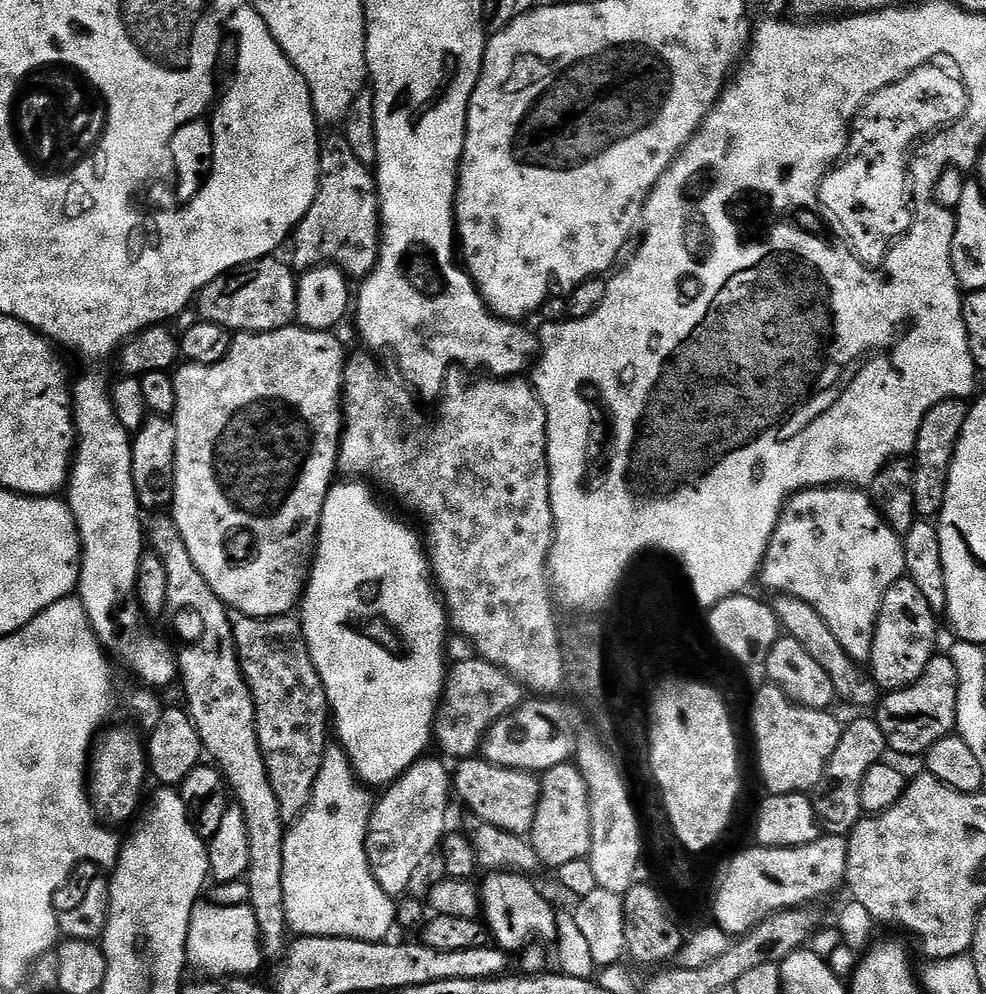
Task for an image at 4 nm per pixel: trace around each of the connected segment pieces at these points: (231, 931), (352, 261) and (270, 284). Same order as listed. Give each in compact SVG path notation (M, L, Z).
M196 903L186 938L186 950L188 964L208 978L248 978L259 964L265 963L264 951L260 948L258 918L254 918L254 910L247 903L238 906Z
M342 134L336 136L325 135L320 142L320 185L314 194L314 202L310 202L310 210L302 218L302 222L296 231L290 237L290 248L292 244L292 260L290 264L297 273L303 274L309 272L311 268L317 268L319 264L334 264L341 268L345 276L351 278L353 281L359 282L365 276L370 275L373 266L376 264L376 259L380 253L380 199L376 193L376 178L373 169L369 165L363 164L360 159L354 154L354 150L350 150L350 142L346 142L346 138Z
M275 255L263 256L249 264L238 266L210 282L194 301L199 319L218 322L234 334L269 332L289 327L296 319L297 273Z

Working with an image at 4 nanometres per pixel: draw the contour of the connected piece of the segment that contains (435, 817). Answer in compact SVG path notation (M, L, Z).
M423 756L411 765L382 793L382 798L377 799L373 805L371 822L368 823L368 838L366 854L368 864L373 868L375 880L388 896L393 898L403 897L408 891L412 882L412 876L419 870L420 866L439 849L444 836L447 835L448 826L448 804L452 799L454 778L450 768L444 764L443 759Z

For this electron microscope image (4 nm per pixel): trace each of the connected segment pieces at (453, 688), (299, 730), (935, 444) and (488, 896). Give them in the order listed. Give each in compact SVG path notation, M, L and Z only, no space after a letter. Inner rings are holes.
M460 658L456 662L446 672L446 695L436 718L434 744L445 752L445 757L453 756L453 761L459 762L473 759L481 751L484 735L490 726L524 703L526 689L507 670L494 666L488 660Z
M292 614L270 618L237 615L232 622L240 669L256 707L258 742L285 822L299 820L306 810L318 770L322 770L324 752L330 747L326 690L310 658L303 623L294 617Z
M963 399L943 400L930 410L926 410L926 418L922 418L922 426L918 426L916 447L914 449L914 510L917 517L939 517L942 506L946 502L946 486L950 478L950 466L954 458L954 450L958 446L958 438L962 434L962 426L966 422L969 405Z
M510 871L510 872L489 872L487 875L483 877L484 884L481 883L479 885L480 889L480 899L482 901L482 919L485 924L488 925L488 930L491 936L491 939L494 941L495 947L499 948L502 952L507 952L509 954L520 954L523 953L524 949L535 945L537 942L544 942L540 940L552 940L555 941L557 939L558 933L556 931L556 918L558 915L557 909L552 909L552 904L547 900L546 897L543 896L542 893L539 892L538 889L535 888L534 885L531 884L529 877L527 875Z

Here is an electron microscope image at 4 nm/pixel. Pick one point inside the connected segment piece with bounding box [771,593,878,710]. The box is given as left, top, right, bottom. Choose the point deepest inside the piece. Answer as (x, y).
(798, 619)

